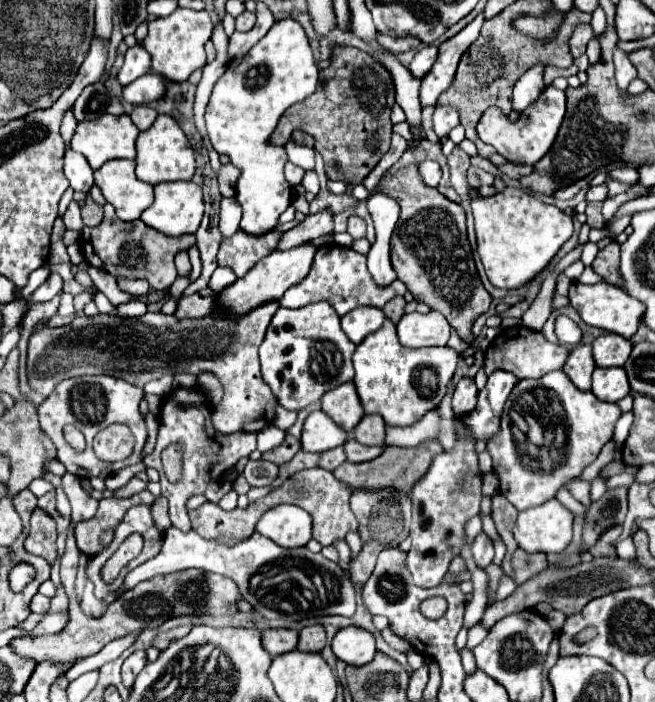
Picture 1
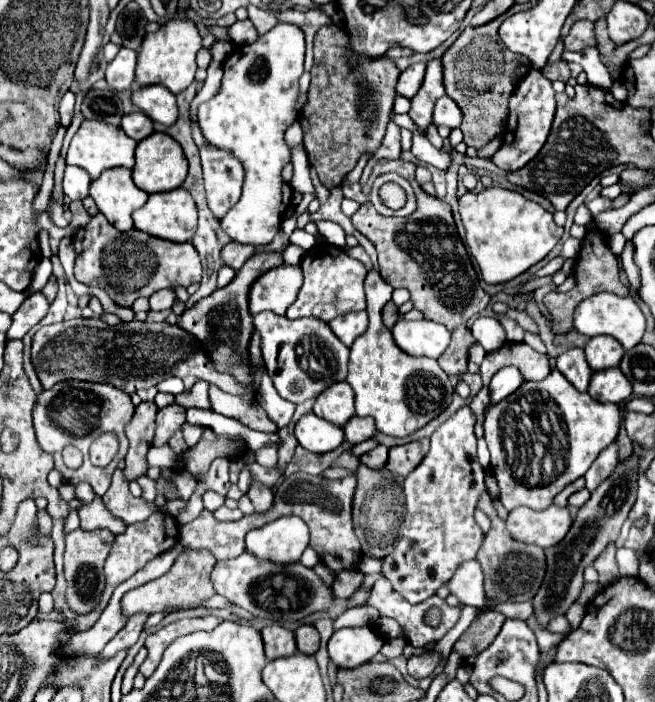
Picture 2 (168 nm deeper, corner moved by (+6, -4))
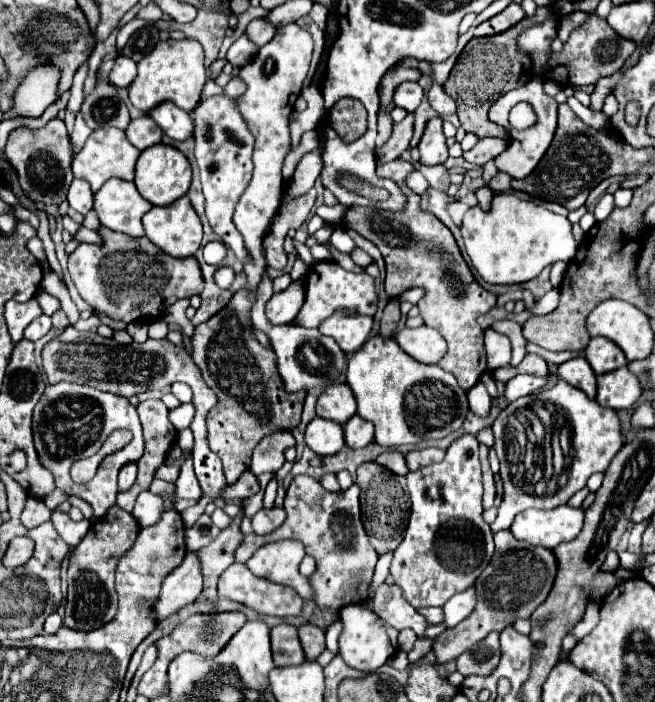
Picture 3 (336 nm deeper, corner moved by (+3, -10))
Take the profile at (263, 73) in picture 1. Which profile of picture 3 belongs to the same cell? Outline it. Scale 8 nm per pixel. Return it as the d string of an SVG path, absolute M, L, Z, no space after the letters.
M287 24L283 28L277 28L277 34L269 44L265 44L257 56L245 64L239 72L239 78L245 80L247 92L237 98L237 106L255 136L255 152L253 152L253 164L255 172L253 178L239 198L235 206L233 222L237 230L245 238L245 246L251 254L251 262L245 264L243 272L247 274L247 292L255 292L257 284L261 280L261 274L265 270L265 256L263 256L263 236L267 234L271 220L275 218L281 196L283 196L283 176L281 166L289 152L291 138L289 138L289 114L293 112L293 104L297 96L301 94L303 80L309 72L313 52L313 38L311 34L301 28L299 24Z

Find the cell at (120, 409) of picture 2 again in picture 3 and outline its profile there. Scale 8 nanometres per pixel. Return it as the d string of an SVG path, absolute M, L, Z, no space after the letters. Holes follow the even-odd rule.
M73 382L49 384L45 388L41 400L37 402L37 406L33 410L33 442L35 442L35 450L37 450L41 464L47 470L51 470L51 474L55 478L55 486L59 490L63 490L65 494L77 496L77 498L85 500L87 504L91 504L95 518L101 518L103 514L107 514L107 510L111 506L115 506L115 498L119 492L117 490L117 474L119 474L121 466L127 462L137 462L145 450L137 408L131 406L131 402L127 398L111 394L111 392L101 392L87 384L73 384ZM117 428L133 430L131 444L127 444L123 450L107 456L91 482L75 484L69 476L71 464L79 458L89 458L89 456L97 454L97 450L107 440L107 436Z

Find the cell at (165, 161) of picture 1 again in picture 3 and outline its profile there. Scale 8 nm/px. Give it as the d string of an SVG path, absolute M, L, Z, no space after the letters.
M155 144L141 152L141 156L135 164L133 182L139 190L139 194L145 200L149 200L153 206L169 206L187 194L187 190L191 186L191 166L189 166L187 158L183 158L183 154L179 154L179 150L175 150L173 146Z

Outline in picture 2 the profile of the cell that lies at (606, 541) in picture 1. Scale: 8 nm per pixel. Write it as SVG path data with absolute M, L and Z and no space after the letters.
M608 544L608 548L604 548L604 552L594 560L594 568L600 574L600 584L604 584L604 586L608 586L620 578L614 554L616 554L616 546Z

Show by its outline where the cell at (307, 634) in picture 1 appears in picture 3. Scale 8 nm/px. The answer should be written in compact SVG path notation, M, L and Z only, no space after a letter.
M303 624L299 628L299 638L307 660L315 660L325 650L325 632L315 624Z

